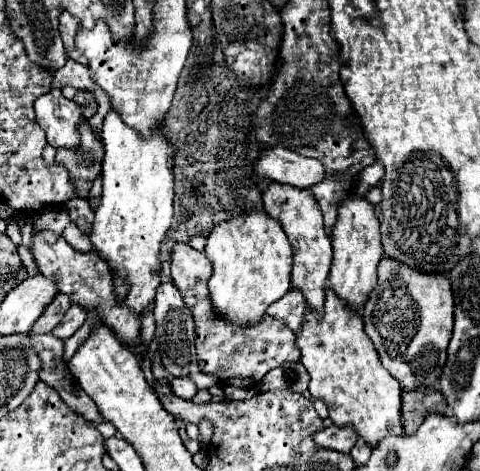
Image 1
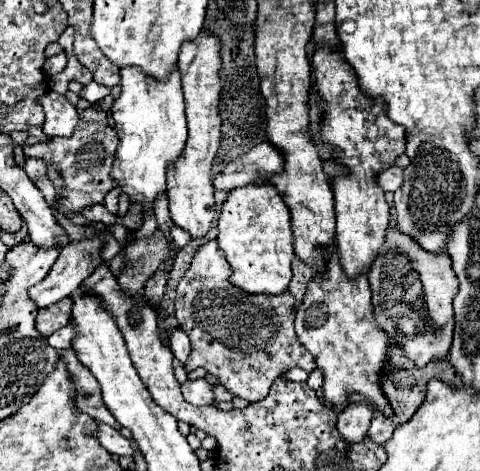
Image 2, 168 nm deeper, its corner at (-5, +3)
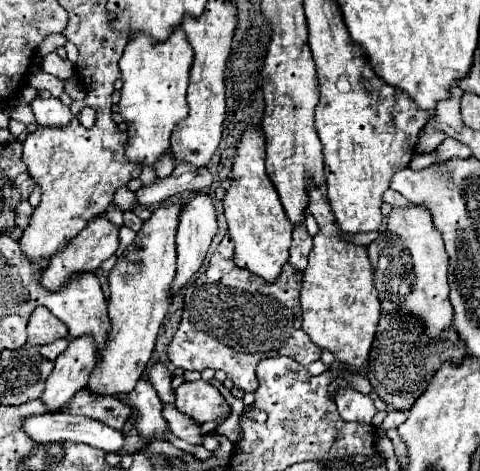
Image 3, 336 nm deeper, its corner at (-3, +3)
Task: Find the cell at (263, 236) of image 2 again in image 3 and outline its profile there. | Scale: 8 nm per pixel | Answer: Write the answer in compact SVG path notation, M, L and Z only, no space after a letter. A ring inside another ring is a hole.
M248 126L236 144L232 174L230 174L232 184L226 190L222 204L224 204L224 216L228 220L228 232L236 244L234 262L240 268L254 272L256 276L274 282L282 266L288 262L288 248L292 242L294 224L286 218L280 196L274 184L268 180L264 168L264 148L266 148L266 138L262 128Z

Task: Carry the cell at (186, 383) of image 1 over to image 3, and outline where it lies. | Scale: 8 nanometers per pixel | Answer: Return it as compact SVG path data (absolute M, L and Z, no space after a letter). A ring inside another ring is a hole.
M204 380L184 382L176 388L176 408L194 418L198 424L230 416L232 412L222 394Z

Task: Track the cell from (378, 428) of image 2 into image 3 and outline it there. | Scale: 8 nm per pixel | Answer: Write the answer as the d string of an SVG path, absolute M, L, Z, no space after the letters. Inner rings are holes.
M388 410L388 416L386 416L386 420L384 420L384 424L382 424L380 428L382 428L382 430L388 430L388 428L398 428L404 420L406 420L406 412Z

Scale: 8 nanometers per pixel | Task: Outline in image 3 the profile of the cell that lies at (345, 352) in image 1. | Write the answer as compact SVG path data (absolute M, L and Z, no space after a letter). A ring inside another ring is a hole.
M312 180L306 184L310 188L308 212L316 218L320 232L314 236L314 248L308 256L300 290L302 328L314 344L322 350L330 350L338 362L346 362L346 368L356 372L368 360L370 344L380 318L380 298L374 288L372 264L368 260L366 246L352 244L342 236L326 194L316 188Z

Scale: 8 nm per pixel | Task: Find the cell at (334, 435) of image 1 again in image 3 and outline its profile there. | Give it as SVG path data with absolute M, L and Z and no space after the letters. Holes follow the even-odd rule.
M338 386L334 390L334 402L338 404L338 412L342 420L348 422L372 422L376 414L372 398L356 392L354 388Z

